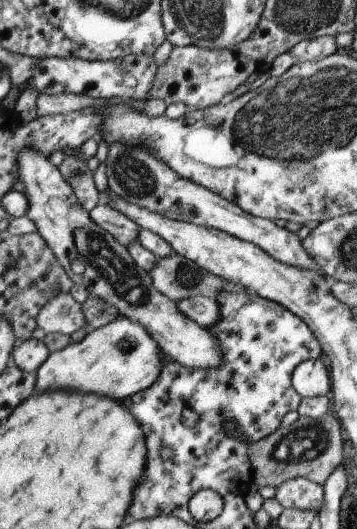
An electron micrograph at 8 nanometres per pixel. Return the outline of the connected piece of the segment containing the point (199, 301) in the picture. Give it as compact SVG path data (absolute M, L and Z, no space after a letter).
M203 295L187 297L176 302L179 313L198 323L199 327L211 329L220 321L219 305L214 299L205 299Z

